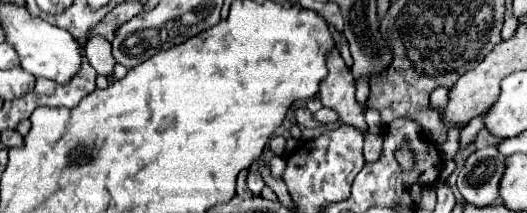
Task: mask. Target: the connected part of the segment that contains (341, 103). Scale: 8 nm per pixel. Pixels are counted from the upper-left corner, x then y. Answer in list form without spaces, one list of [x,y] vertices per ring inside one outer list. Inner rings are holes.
[[[337,48],[327,56],[327,68],[331,76],[327,76],[321,82],[321,90],[319,90],[319,98],[323,106],[337,110],[341,122],[357,126],[361,132],[365,132],[367,130],[365,116],[355,100],[355,78],[347,68],[347,64],[343,62],[343,58],[339,56]]]

